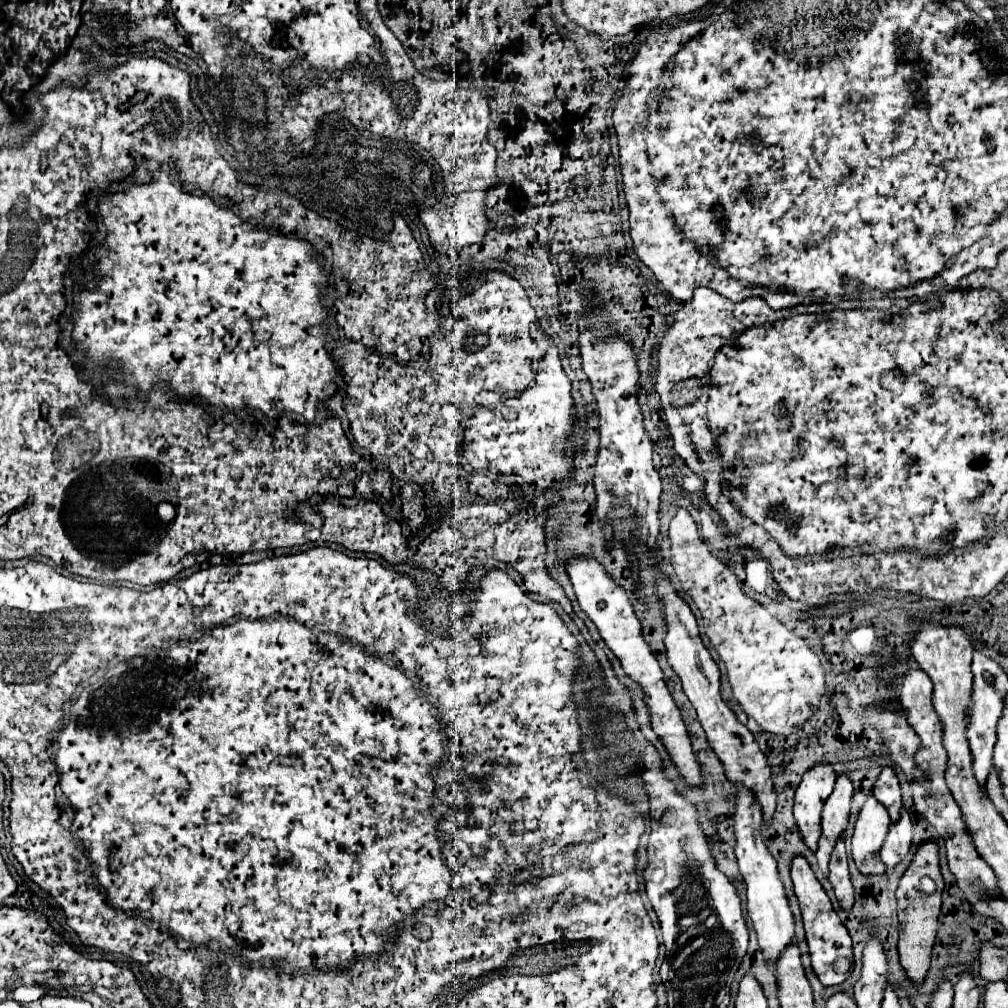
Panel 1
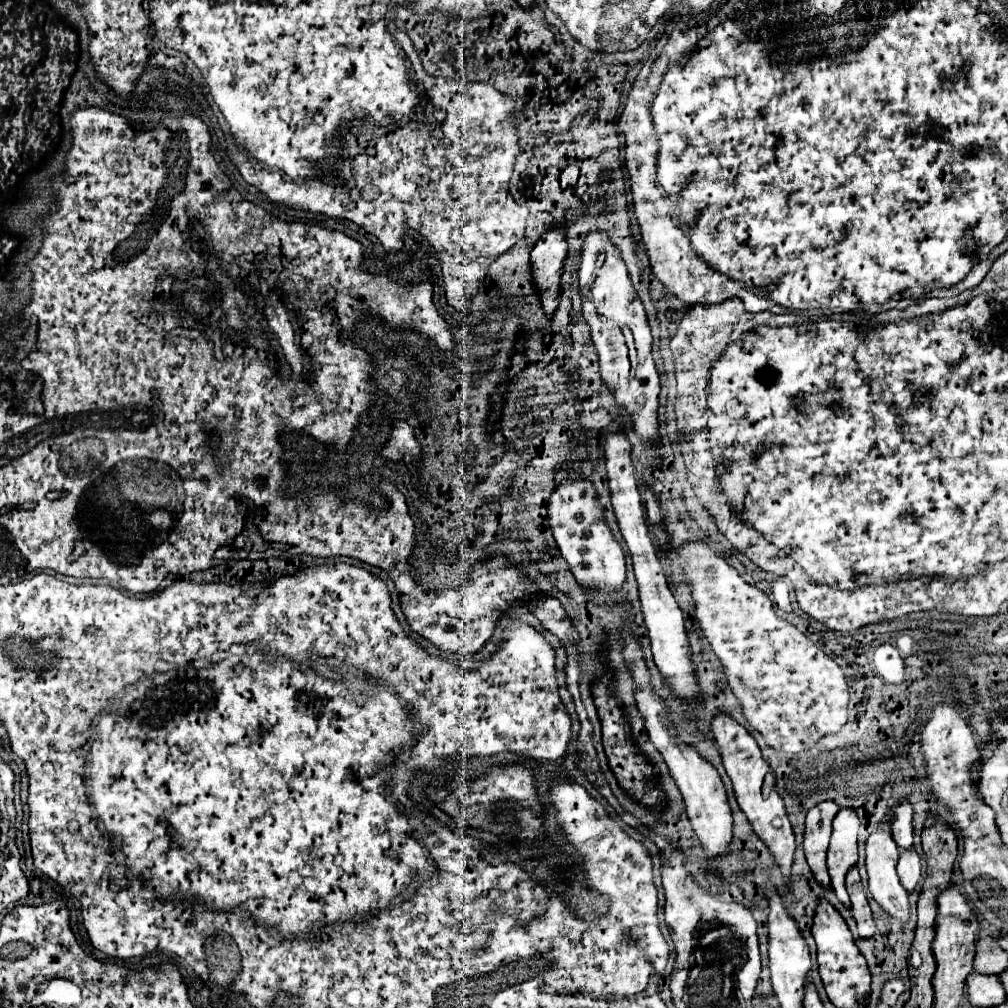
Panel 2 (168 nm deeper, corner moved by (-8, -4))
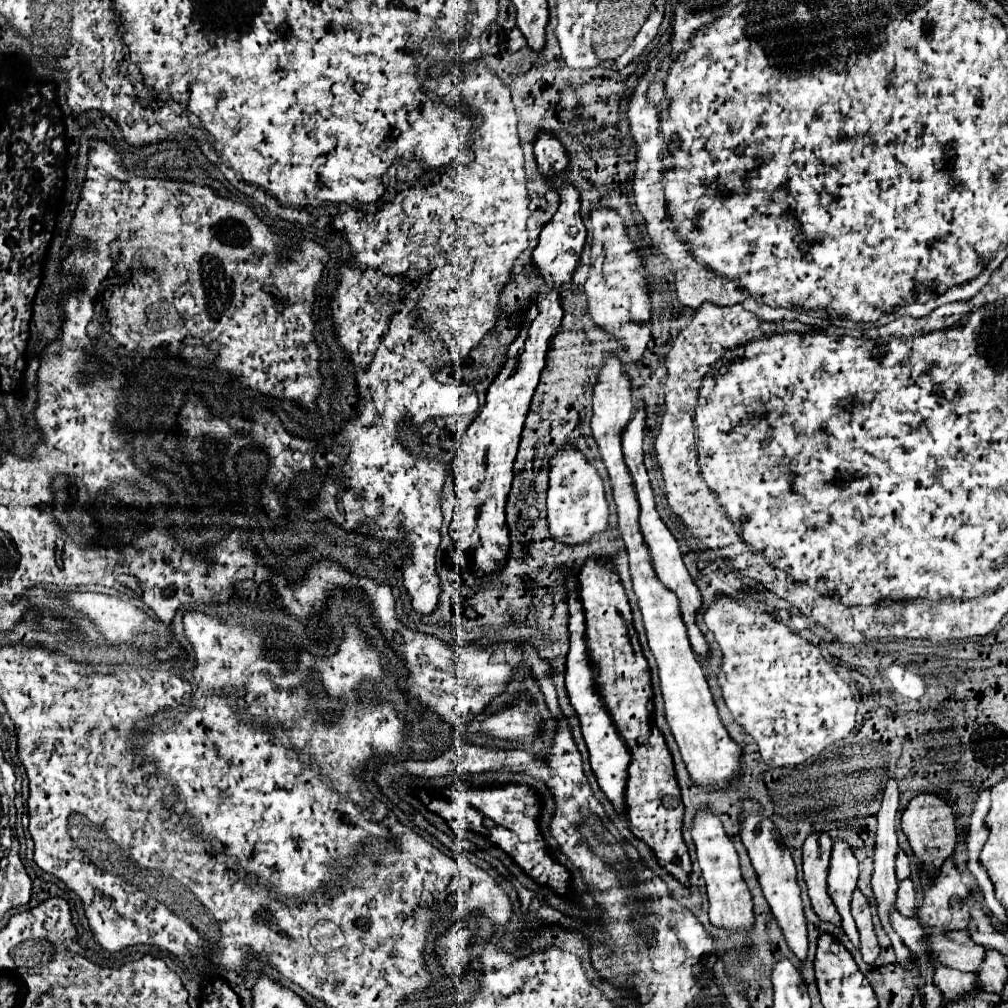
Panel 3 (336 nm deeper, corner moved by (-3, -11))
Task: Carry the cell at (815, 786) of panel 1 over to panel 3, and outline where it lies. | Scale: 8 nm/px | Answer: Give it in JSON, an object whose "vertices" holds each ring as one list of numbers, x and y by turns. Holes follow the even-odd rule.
{"vertices":[[813,833,803,845,803,873,809,887,809,897,813,911,821,921,841,925,841,915,837,913,831,897,827,895,827,873,833,841,827,833]]}

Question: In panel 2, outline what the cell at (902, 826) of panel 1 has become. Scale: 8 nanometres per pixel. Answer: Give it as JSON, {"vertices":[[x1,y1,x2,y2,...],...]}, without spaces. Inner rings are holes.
{"vertices":[[902,850,900,858,898,858,896,870,898,870,898,876,900,876,902,886,904,886,908,892,912,892,912,890,918,886,918,882,920,882,920,872,922,872,920,868,922,868,922,864,920,864,918,852,916,852,916,850]]}

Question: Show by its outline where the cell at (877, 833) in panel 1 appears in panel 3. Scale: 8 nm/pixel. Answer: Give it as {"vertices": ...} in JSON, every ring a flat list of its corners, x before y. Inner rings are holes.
{"vertices":[[897,909,891,913,891,923,893,929,899,933,899,937,905,941,905,945,915,953,915,955,927,955,927,949,939,957,939,963,957,971,977,971,979,965,983,963,985,949,969,937,967,931,957,931,957,929,923,929,921,921,915,917,903,917]]}

